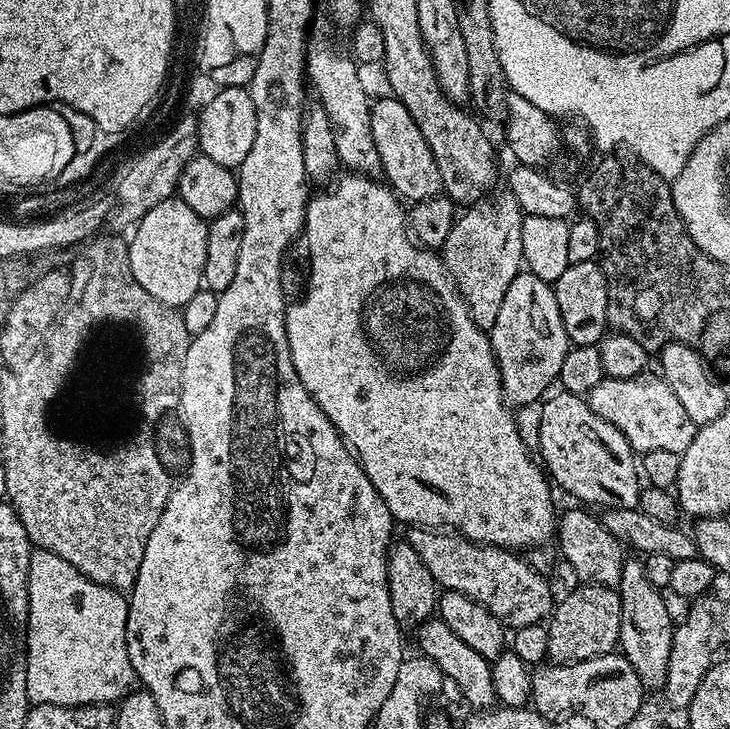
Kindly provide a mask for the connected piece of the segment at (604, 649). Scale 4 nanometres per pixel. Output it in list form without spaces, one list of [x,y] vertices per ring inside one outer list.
[[[605,584],[579,585],[564,601],[557,603],[554,615],[547,621],[550,634],[548,660],[557,664],[573,664],[605,656],[620,643],[620,593]]]

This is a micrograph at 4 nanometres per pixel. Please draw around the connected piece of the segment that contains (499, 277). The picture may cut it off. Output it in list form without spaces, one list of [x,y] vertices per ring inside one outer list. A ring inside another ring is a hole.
[[[507,190],[497,191],[495,196],[496,205],[493,208],[465,207],[452,223],[442,249],[444,266],[465,299],[472,321],[485,330],[492,328],[506,291],[522,270],[524,262],[522,222],[525,215]]]

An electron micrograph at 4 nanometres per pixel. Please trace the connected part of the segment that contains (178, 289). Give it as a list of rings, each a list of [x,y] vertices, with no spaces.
[[[173,198],[166,202],[158,202],[154,210],[150,210],[128,240],[128,257],[130,258],[130,270],[153,298],[158,298],[166,306],[180,310],[190,298],[201,288],[202,262],[206,262],[206,234],[208,226],[205,220],[186,202],[179,198]]]

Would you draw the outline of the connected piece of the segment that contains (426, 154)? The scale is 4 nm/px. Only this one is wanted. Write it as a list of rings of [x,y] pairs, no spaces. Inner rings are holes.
[[[384,94],[380,101],[372,104],[370,134],[374,136],[374,146],[378,148],[383,179],[397,196],[408,202],[423,202],[432,196],[441,195],[440,175],[438,166],[434,166],[434,154],[430,154],[430,146],[426,146],[426,138],[422,138],[422,130],[418,130],[414,118],[410,118],[410,110],[406,110],[406,106],[402,106],[402,102],[395,96]]]

